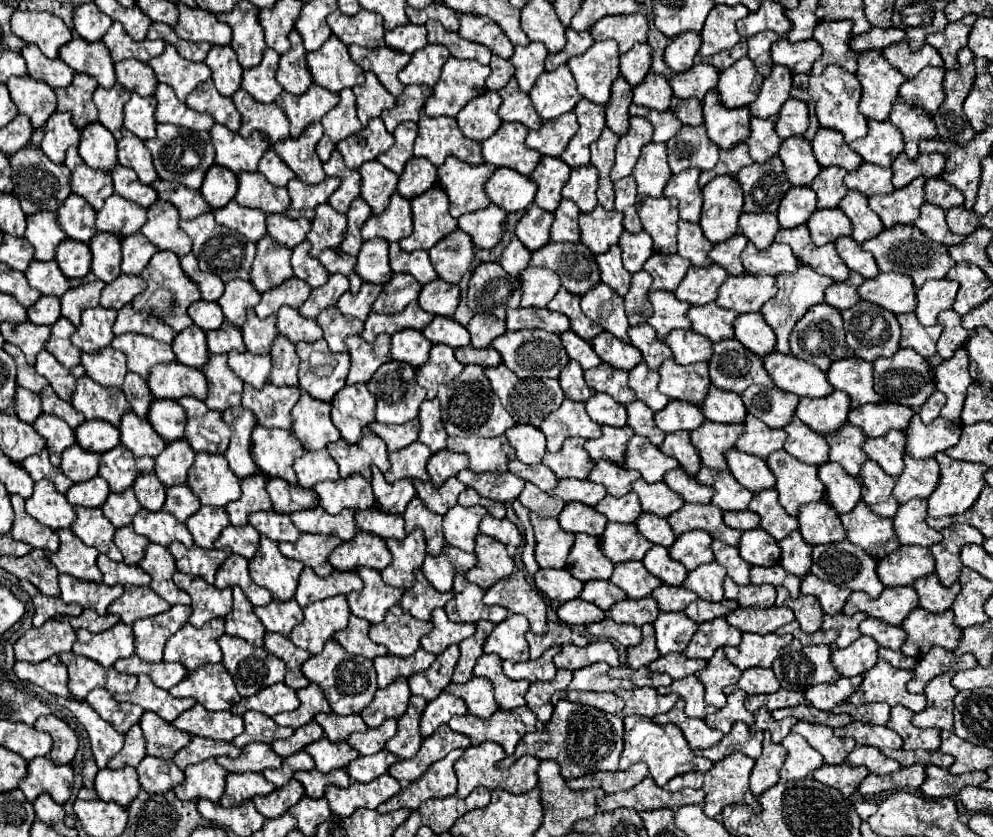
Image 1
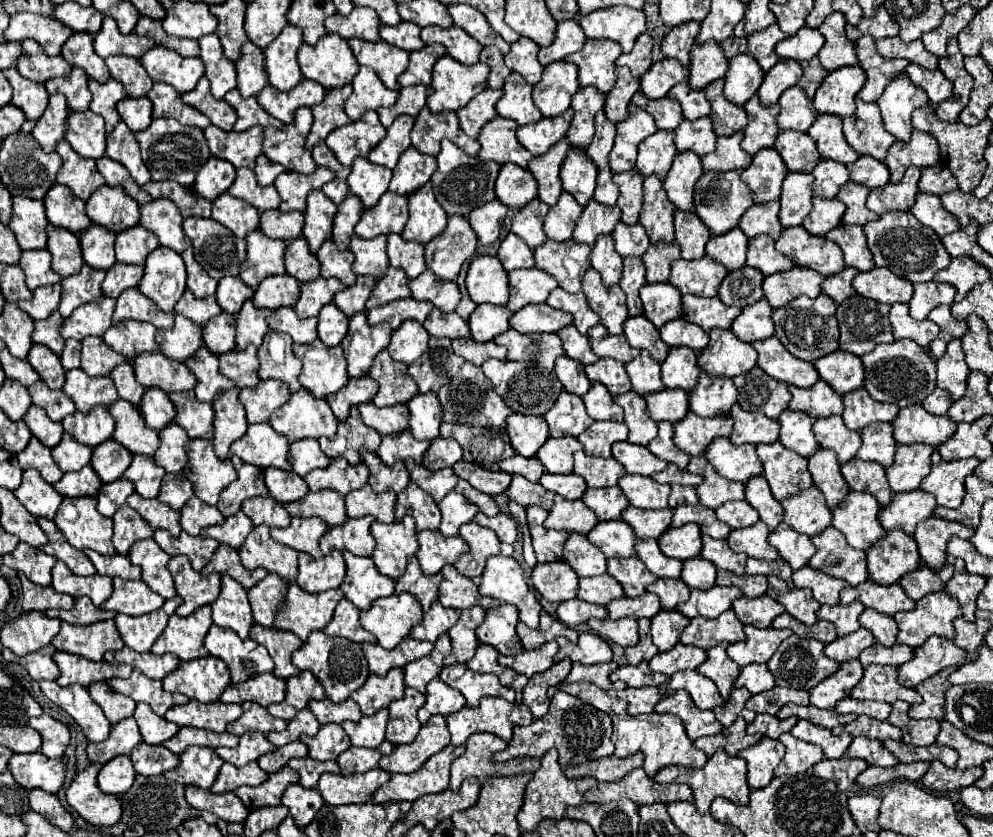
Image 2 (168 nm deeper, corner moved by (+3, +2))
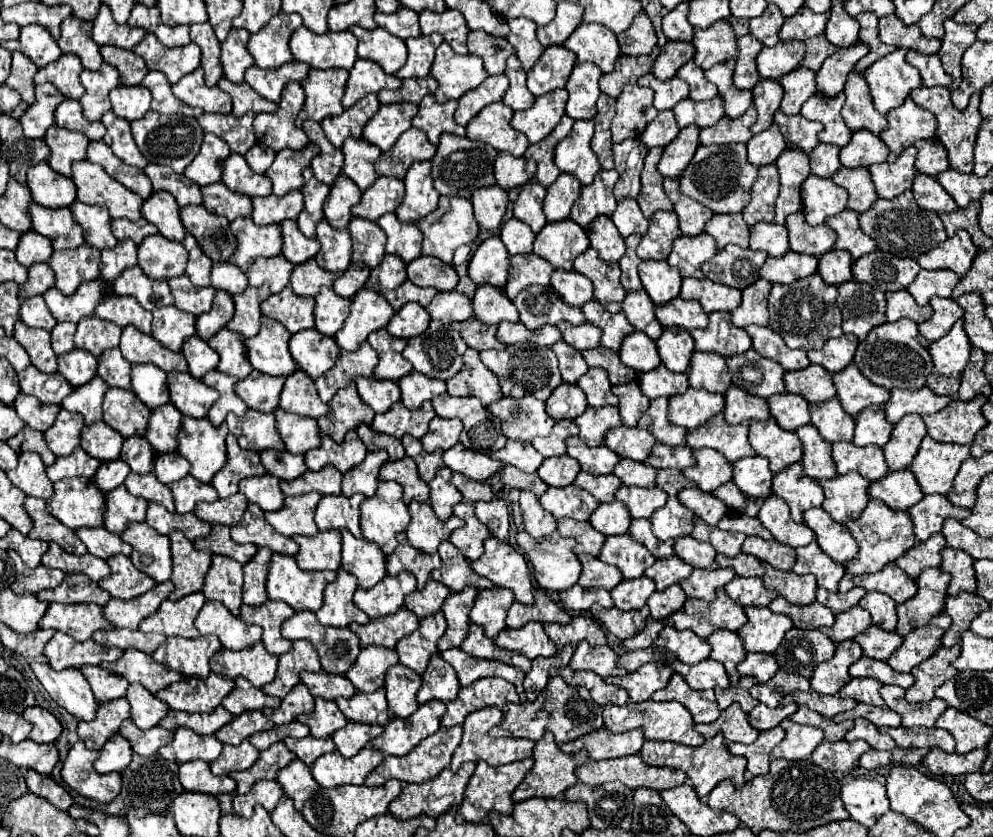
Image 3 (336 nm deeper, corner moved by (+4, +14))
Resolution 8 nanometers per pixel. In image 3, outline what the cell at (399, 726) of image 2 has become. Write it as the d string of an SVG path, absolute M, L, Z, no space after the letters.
M397 664L387 672L385 692L389 702L389 712L395 718L409 718L417 708L417 692L421 688L421 676L405 666Z

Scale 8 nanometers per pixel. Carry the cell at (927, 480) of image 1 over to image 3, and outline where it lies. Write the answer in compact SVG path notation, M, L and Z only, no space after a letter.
M909 414L901 422L897 422L891 440L883 448L889 470L895 472L895 470L909 468L925 436L927 436L927 426L921 416Z

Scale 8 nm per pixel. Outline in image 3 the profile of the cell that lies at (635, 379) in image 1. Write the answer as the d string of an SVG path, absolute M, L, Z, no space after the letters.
M643 332L629 334L627 340L623 340L619 356L625 366L633 368L639 374L655 370L661 364L655 342L651 338L647 338L647 334L643 334Z

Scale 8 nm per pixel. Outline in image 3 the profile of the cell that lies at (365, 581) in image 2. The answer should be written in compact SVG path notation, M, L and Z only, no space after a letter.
M343 530L343 570L357 578L359 588L373 588L387 576L385 554L365 538L355 538Z

